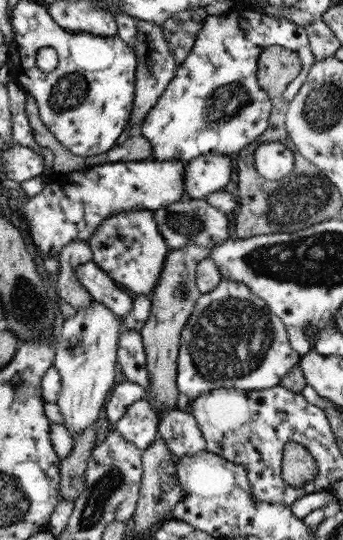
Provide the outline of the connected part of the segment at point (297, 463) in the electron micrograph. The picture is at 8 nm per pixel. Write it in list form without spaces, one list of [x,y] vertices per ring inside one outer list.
[[[286,444],[282,456],[281,472],[286,486],[300,488],[318,476],[318,464],[300,444]]]

